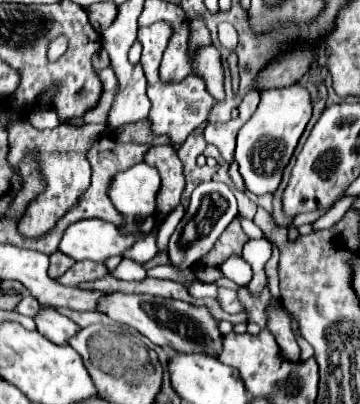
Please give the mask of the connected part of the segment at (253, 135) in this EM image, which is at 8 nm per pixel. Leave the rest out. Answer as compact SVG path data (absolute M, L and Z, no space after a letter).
M300 84L288 88L268 88L260 92L260 104L254 116L244 124L238 132L236 144L236 162L240 166L240 174L244 178L246 190L252 194L272 194L282 178L282 170L286 168L298 138L302 136L310 116L312 104L310 94Z

